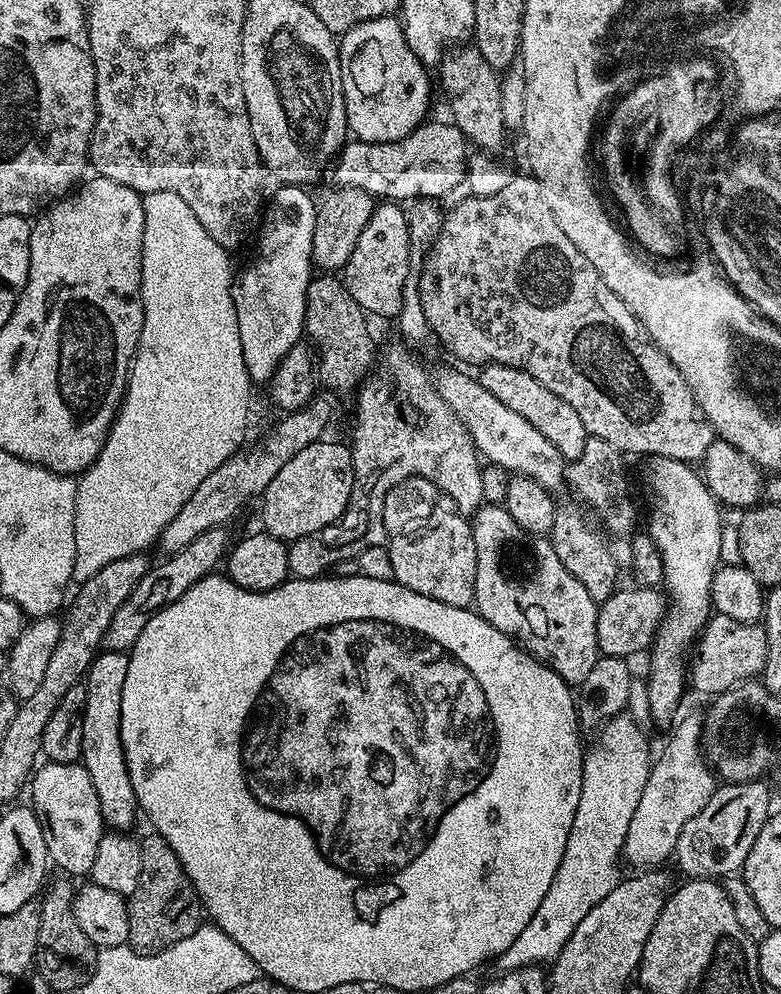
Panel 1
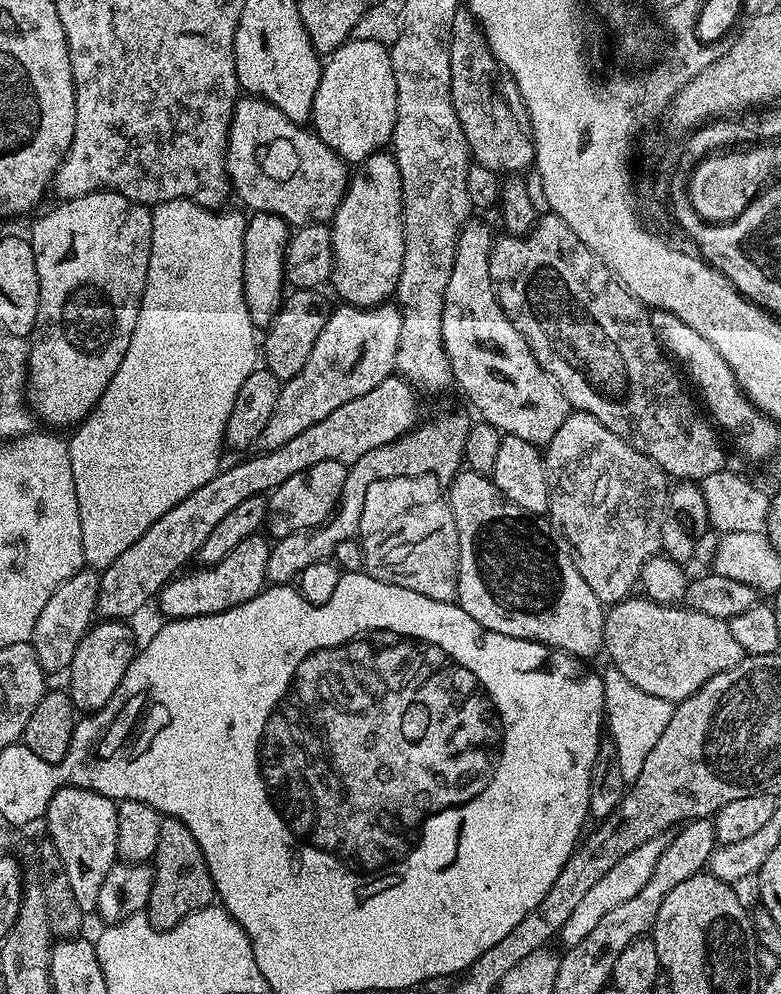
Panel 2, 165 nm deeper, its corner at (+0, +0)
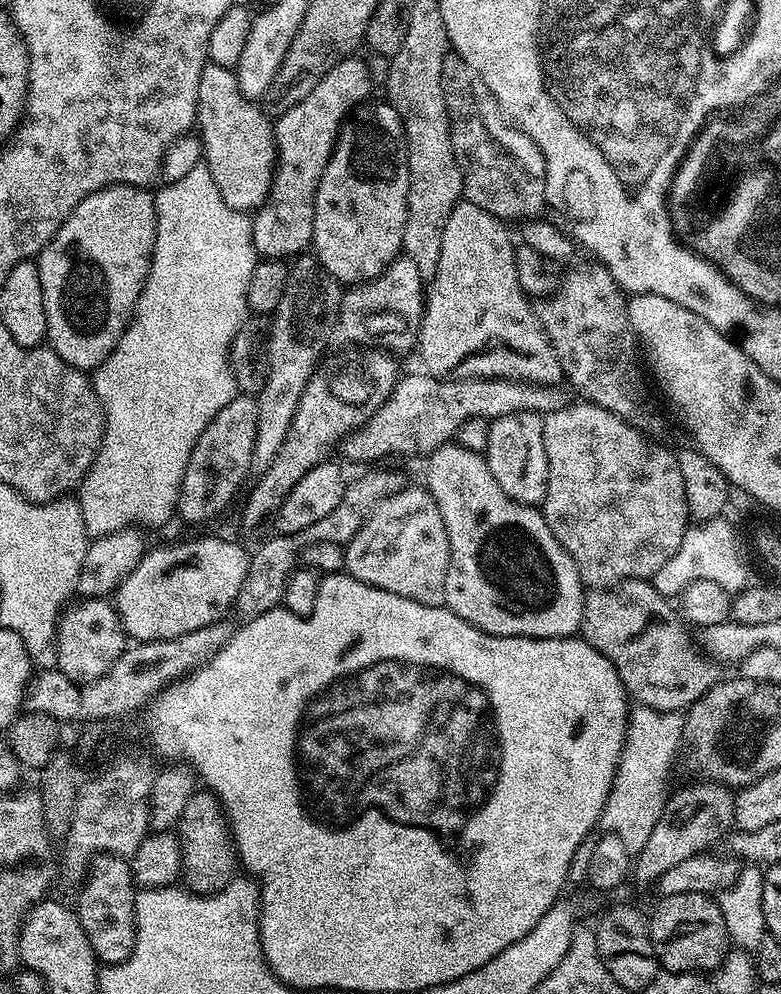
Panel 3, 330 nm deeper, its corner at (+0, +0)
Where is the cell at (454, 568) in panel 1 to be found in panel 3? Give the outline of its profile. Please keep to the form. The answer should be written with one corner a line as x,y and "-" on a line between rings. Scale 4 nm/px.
405,486
400,492
393,492
385,500
380,501
368,516
368,521
354,534
344,553
344,568
351,579
361,580
375,588
381,588
390,594
398,594
402,598
410,598
431,608
439,608
444,604
449,566
450,542
446,526
442,522
442,514
438,514
434,498
424,486
420,488

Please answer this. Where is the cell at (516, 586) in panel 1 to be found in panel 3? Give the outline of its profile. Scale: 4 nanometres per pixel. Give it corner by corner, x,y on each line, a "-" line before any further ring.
449,442
441,448
436,448
427,457
426,463
428,463
428,469
424,472
425,478
428,479
426,487
438,506
438,514
442,514
442,522
446,526
446,534
450,542
450,566
446,574
446,594
444,595
444,604
448,611
460,616
475,628
489,632
491,636
532,636
536,640
563,640
575,637
580,631
586,589
584,583
580,581
578,566
574,562
574,558
570,558
570,554
561,546
558,538
554,538
543,511
539,507
523,504
507,496
502,490
502,486
498,486
498,482
494,482
494,474
490,474
490,466
483,455
466,450
458,443

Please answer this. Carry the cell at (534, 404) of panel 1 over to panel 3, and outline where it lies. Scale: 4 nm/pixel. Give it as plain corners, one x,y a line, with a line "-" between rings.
467,202
456,204
450,218
446,218
446,230
442,230
442,258
438,258
438,270
427,285
424,298
424,316
420,320
418,353
420,352
420,360
424,363
423,371
427,375
437,376
440,380
473,380
485,376
496,376
500,380
525,380
527,384
559,385
564,380
560,356
554,350
552,343
548,341
548,336
544,333
544,327
541,326
540,320
536,316
535,307
530,303
529,297
525,296
522,286
518,282
518,270
514,270
516,248
504,228
507,227
496,217

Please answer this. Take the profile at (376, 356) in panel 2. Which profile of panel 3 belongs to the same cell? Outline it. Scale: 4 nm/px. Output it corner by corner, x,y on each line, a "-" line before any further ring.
398,258
378,278
349,287
340,303
340,313
336,319
335,331
345,340
345,345
361,348
383,348
386,352
401,354
417,347
420,339
420,320
424,316
426,281
418,274
418,266
407,258

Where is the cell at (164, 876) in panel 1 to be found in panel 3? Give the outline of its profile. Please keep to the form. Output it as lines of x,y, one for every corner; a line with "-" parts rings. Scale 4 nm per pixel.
207,790
192,793
186,810
178,825
178,837
181,846
181,870
183,887
200,896
212,896
220,892
238,875
238,857
236,845
232,839
232,830
228,827
228,817
220,806
220,800

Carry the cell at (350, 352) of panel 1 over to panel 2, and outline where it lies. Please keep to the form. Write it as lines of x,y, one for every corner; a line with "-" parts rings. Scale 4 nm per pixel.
297,288
285,295
280,308
267,325
262,336
262,360
268,371
273,372
280,381
294,378
302,366
306,366
306,358
310,358
310,350
314,350
314,342
318,334
322,334
322,326
326,326
329,309
320,301
321,293
314,288

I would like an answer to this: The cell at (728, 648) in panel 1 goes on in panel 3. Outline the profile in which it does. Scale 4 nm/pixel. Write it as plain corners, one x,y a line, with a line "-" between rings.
624,580
614,588
597,588
584,597
579,635
618,670
618,678
622,678
636,704
683,713
720,683
721,665
688,649
684,641
685,621
668,604
669,597
659,593
648,580

